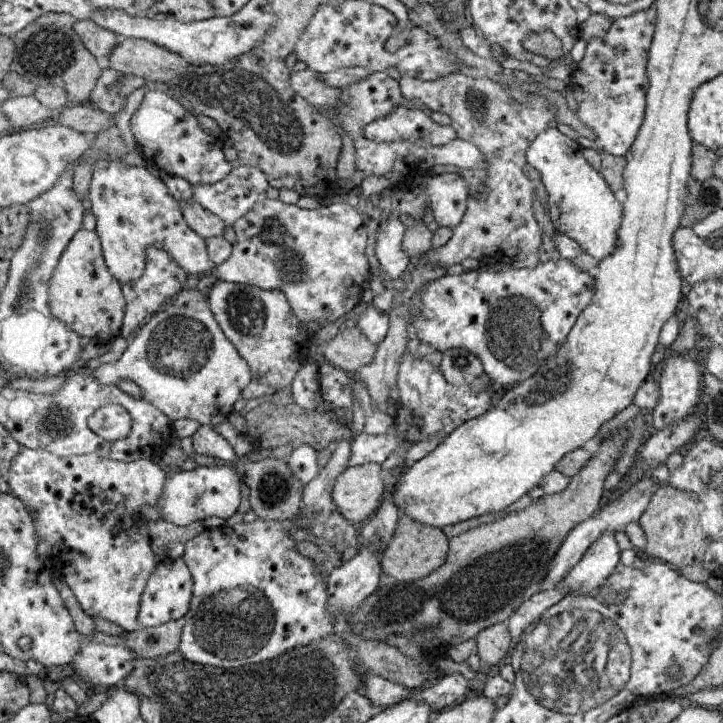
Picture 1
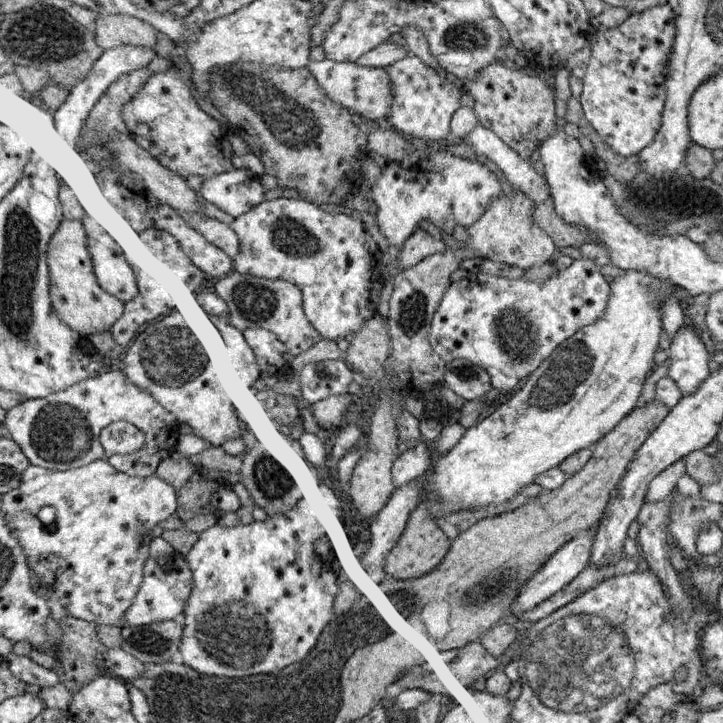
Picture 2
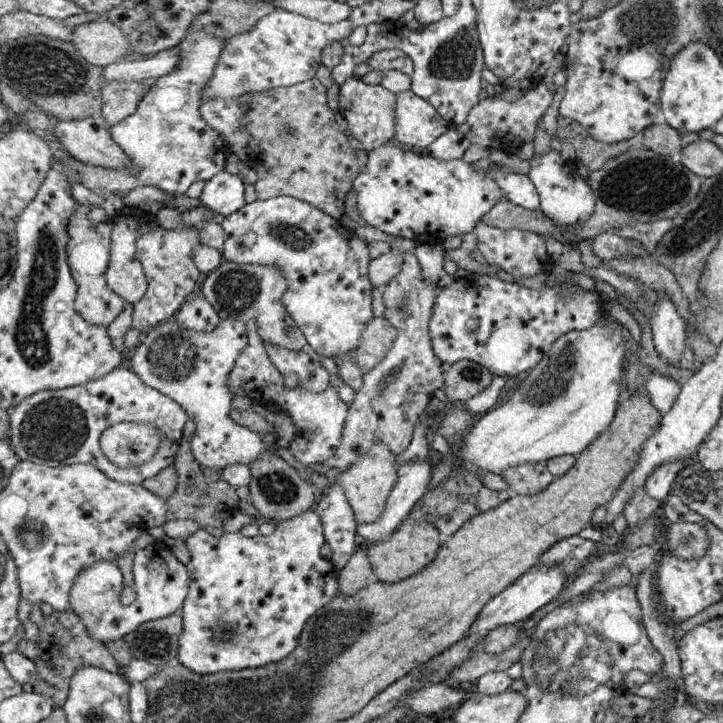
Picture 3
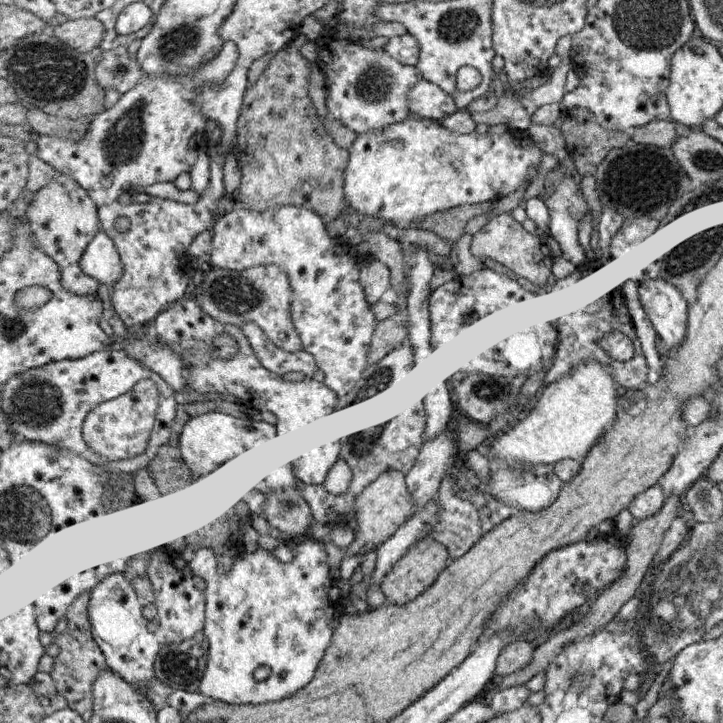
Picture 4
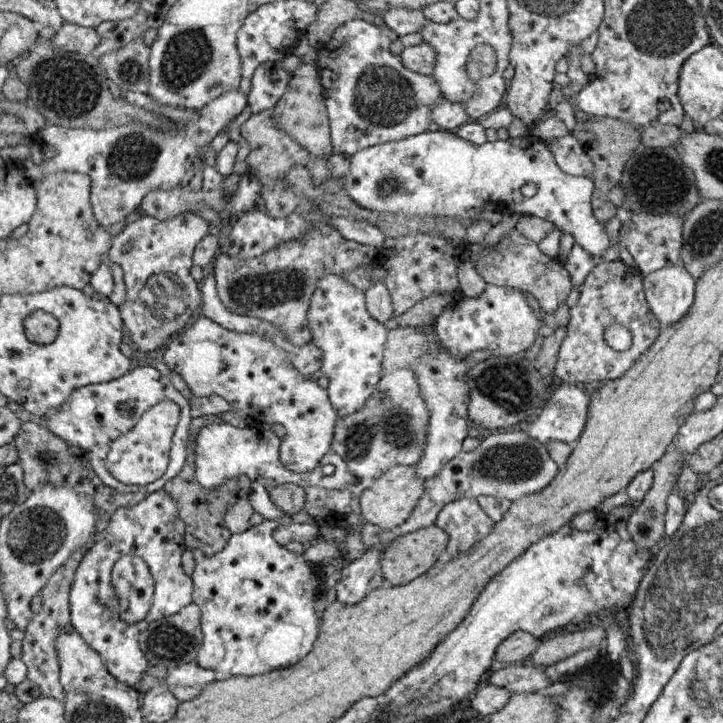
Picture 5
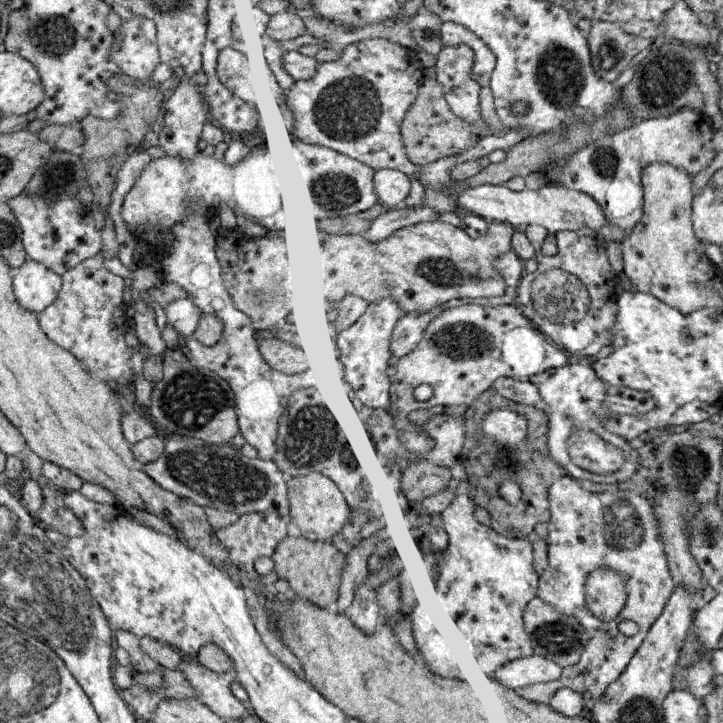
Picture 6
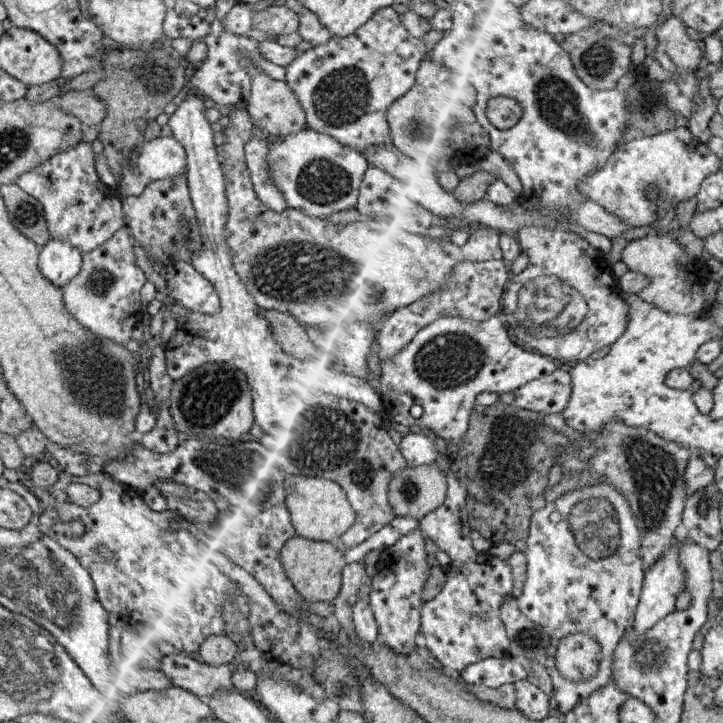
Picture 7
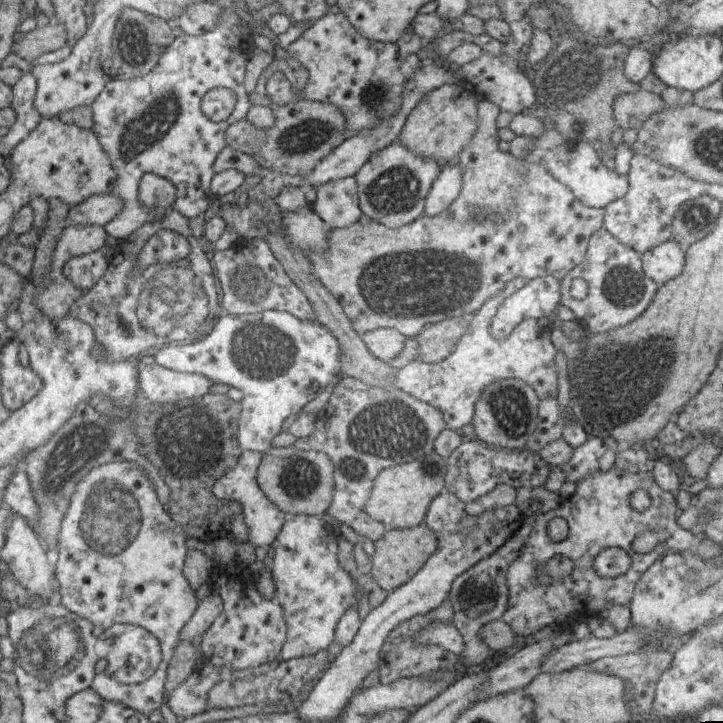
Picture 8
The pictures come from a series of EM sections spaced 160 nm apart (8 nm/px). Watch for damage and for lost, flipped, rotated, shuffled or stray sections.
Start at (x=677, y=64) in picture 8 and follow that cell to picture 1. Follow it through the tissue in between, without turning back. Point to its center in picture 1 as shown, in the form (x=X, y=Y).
(x=719, y=110)

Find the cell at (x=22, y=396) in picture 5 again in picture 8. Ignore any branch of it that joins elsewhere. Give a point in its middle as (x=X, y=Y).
(x=60, y=352)

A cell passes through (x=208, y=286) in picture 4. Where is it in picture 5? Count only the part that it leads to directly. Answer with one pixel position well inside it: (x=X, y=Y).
(x=280, y=286)

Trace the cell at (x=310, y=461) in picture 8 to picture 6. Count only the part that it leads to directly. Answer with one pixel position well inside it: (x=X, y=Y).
(x=419, y=481)

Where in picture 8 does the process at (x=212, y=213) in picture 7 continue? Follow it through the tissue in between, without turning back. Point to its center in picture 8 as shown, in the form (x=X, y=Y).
(x=455, y=385)

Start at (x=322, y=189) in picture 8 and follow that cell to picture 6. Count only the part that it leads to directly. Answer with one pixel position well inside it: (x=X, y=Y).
(x=391, y=187)

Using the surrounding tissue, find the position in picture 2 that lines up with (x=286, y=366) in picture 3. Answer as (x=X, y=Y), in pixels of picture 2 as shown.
(x=299, y=360)

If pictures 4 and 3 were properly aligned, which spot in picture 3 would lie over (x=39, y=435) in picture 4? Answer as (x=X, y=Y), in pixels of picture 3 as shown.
(x=55, y=463)

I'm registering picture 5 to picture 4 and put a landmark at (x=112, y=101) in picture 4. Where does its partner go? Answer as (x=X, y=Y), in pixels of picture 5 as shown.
(x=124, y=108)

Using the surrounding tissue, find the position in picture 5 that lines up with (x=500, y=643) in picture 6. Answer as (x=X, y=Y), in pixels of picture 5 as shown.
(x=232, y=644)

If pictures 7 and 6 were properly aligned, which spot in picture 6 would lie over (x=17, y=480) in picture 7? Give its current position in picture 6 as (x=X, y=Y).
(x=9, y=490)

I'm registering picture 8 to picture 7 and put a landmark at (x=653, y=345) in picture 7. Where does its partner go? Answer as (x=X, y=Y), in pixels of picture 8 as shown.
(x=65, y=339)

